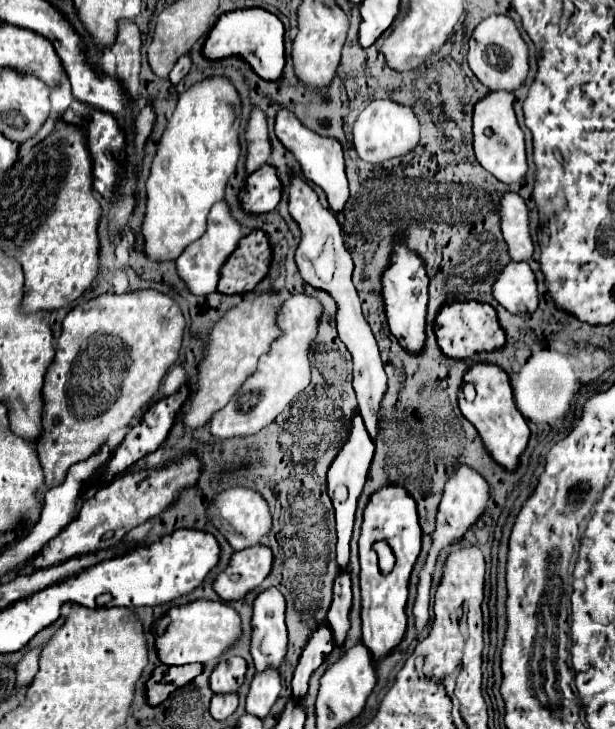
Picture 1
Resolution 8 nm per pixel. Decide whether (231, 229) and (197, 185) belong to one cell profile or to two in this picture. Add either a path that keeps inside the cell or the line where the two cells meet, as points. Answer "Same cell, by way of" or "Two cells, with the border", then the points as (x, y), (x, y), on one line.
Two cells, with the border (174, 260), (183, 253), (183, 250), (189, 244), (198, 240), (205, 233), (211, 208), (218, 201), (224, 199)

